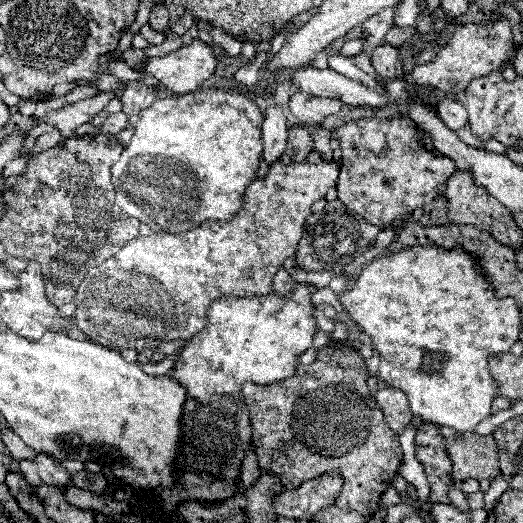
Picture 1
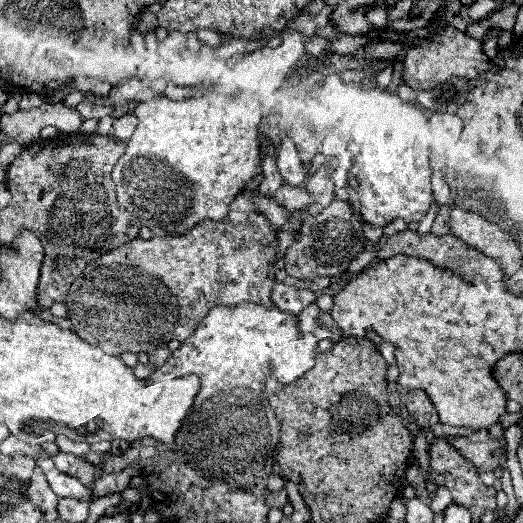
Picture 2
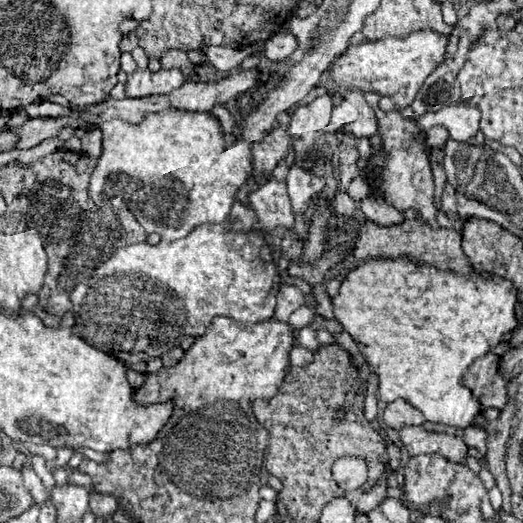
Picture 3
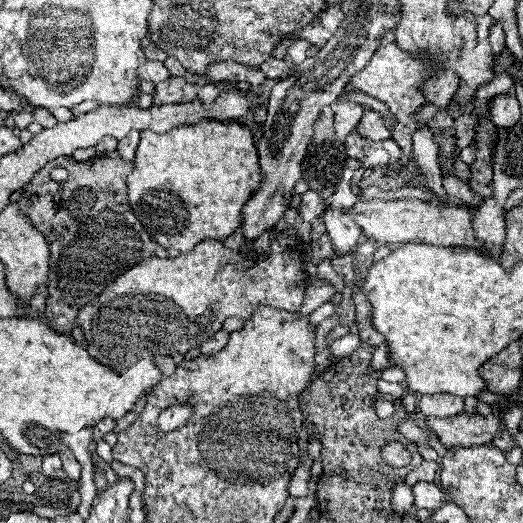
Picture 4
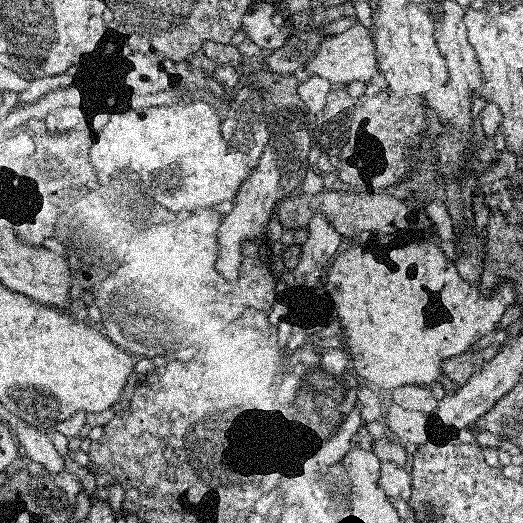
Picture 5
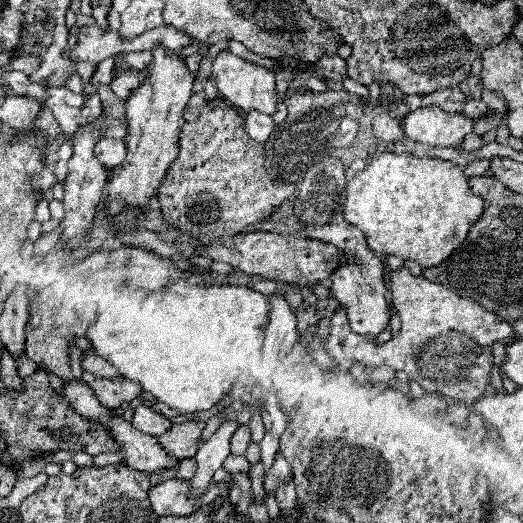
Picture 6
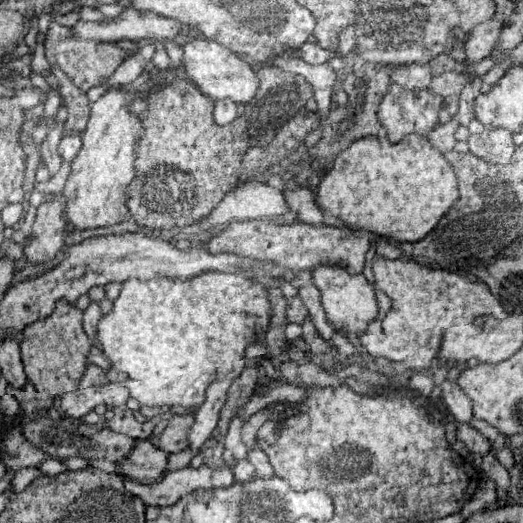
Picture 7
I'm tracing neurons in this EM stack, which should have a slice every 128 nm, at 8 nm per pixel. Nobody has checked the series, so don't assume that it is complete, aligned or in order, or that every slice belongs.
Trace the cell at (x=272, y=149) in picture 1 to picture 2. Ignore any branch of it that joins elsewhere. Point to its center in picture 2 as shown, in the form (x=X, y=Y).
(x=294, y=174)

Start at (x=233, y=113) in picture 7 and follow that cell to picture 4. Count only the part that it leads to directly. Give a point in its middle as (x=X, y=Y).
(x=348, y=115)

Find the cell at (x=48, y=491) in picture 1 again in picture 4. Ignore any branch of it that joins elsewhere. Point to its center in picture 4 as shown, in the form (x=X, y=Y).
(x=73, y=467)

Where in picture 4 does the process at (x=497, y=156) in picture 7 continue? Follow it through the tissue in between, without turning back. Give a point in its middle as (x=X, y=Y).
(x=106, y=146)

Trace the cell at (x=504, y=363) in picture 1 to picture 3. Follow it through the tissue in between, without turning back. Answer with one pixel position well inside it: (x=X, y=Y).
(x=484, y=378)

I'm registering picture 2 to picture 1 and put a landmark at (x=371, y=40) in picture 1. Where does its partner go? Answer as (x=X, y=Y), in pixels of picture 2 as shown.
(x=368, y=40)

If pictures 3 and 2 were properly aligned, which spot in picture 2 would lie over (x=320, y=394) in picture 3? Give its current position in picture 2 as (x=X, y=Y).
(x=332, y=390)

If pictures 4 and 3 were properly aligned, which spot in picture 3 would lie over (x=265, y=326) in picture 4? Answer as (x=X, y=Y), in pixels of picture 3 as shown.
(x=224, y=342)

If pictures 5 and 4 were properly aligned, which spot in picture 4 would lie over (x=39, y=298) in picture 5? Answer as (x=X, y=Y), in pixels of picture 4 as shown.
(x=22, y=325)

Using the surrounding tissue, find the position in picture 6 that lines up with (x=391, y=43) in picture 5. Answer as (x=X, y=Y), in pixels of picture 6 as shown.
(x=186, y=59)

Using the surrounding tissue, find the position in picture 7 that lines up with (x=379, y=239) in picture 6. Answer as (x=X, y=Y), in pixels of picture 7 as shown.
(x=349, y=214)

